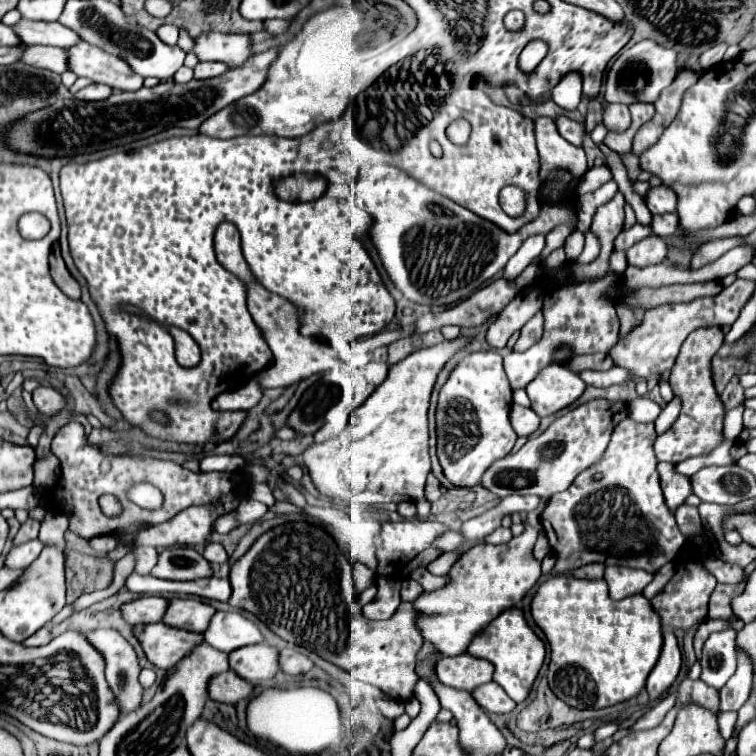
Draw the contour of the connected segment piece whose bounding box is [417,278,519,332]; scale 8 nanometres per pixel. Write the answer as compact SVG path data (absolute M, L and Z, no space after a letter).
M497 278L489 286L477 290L473 296L463 300L461 304L437 312L437 314L425 314L417 320L417 332L429 332L435 328L441 328L445 324L457 324L461 328L475 328L485 324L491 316L499 314L515 296L517 296L515 280Z

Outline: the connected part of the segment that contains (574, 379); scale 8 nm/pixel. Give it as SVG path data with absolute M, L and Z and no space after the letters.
M549 364L525 390L531 400L531 410L537 416L549 416L573 404L583 394L585 386L579 374L571 372L567 366Z

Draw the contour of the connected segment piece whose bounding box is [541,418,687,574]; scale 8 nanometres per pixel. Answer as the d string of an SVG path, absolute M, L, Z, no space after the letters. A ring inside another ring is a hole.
M631 418L621 420L613 430L605 456L593 468L579 474L565 492L549 498L541 514L541 526L559 556L555 564L557 574L591 562L641 568L655 574L661 566L677 558L687 538L679 532L659 486L653 452L655 438L653 424L639 424ZM595 472L603 474L599 482L591 478Z

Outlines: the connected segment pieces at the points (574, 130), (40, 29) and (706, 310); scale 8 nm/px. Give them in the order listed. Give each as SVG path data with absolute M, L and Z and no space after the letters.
M559 116L555 118L555 124L559 128L559 134L571 142L573 146L581 146L583 144L583 132L585 132L585 126L575 122L575 120L569 120L567 116Z
M21 18L11 28L13 32L17 32L17 36L21 36L21 44L47 44L67 48L81 42L81 38L75 32L71 32L59 22L37 22Z
M737 278L731 286L723 288L717 296L697 298L687 304L663 304L653 310L647 310L641 324L631 328L625 338L619 338L619 344L609 354L617 366L625 366L629 370L629 380L647 378L655 372L659 372L661 376L665 370L673 368L673 360L677 358L681 344L695 328L731 326L737 320L741 308L753 296L753 292L755 292L755 282Z

